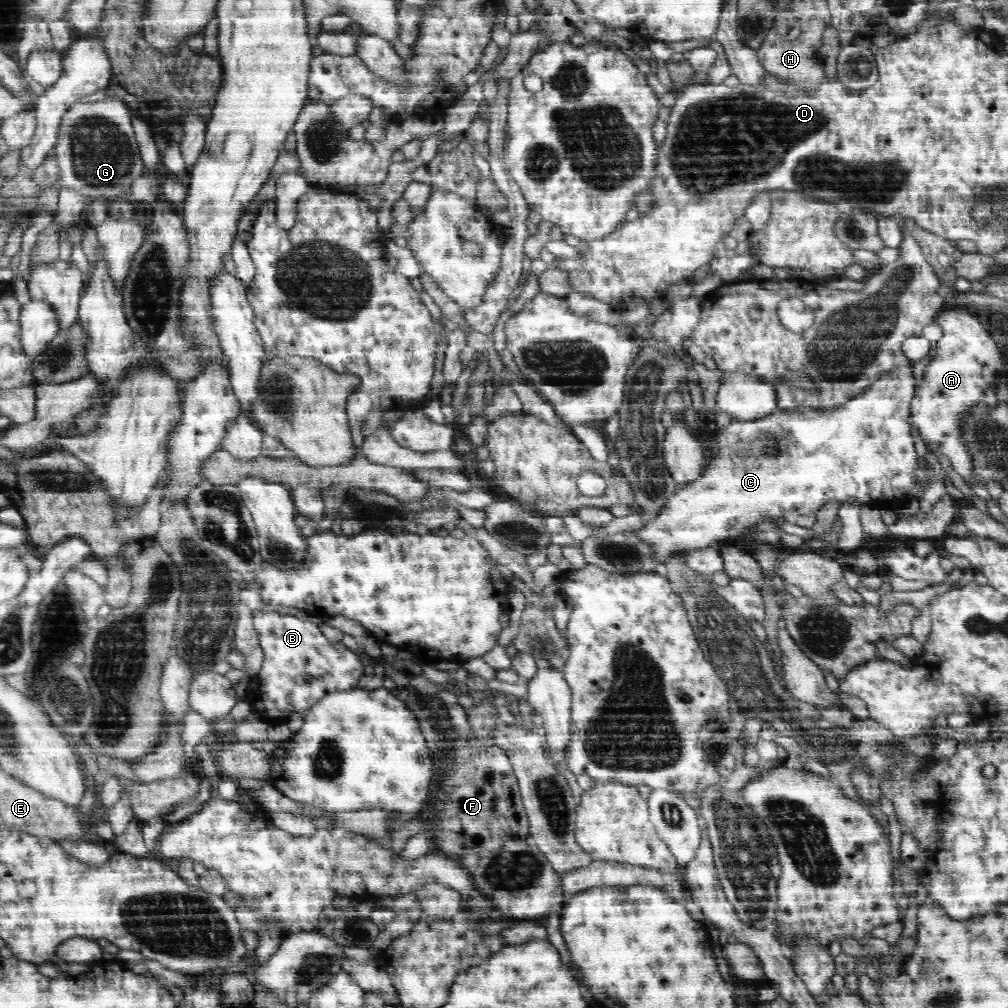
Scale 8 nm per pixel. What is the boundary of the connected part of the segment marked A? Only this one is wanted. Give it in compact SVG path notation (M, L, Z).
M944 308L938 316L938 325L942 328L942 337L936 343L936 355L929 362L923 372L921 381L915 388L914 396L911 400L911 418L910 421L916 426L920 438L924 440L929 452L940 452L949 458L954 470L963 478L963 480L974 490L975 494L980 496L991 505L991 497L986 489L986 484L982 484L980 479L974 477L974 463L972 455L966 449L964 439L962 439L962 422L966 414L974 408L974 404L983 401L984 392L990 388L992 382L1000 377L1004 372L1004 356L998 347L998 341L994 339L993 334L986 331L981 324L979 317L975 317L968 310L946 309Z

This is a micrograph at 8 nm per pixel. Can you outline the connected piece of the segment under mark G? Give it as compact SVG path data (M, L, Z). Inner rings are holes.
M98 100L97 102L73 103L60 120L58 143L54 148L60 170L58 186L80 193L88 198L104 197L116 199L130 192L132 184L147 171L140 155L140 148L132 129L132 117L129 108L120 100Z

